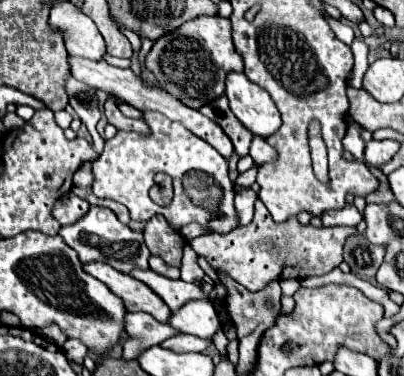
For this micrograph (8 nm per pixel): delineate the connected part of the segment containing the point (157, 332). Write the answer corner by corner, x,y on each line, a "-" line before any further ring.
127,312
125,314
125,330
131,334
131,340
125,342
125,358
137,358
147,346
161,344
169,336
177,334
175,328
169,324
157,322
151,314
145,312

